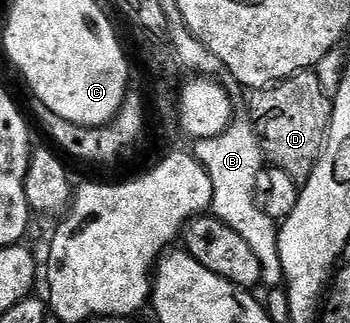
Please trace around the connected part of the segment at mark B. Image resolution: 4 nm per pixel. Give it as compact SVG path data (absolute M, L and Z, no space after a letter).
M237 117L218 136L202 138L195 143L196 158L204 165L210 180L214 184L214 196L210 207L215 217L223 220L227 226L234 228L262 264L262 282L266 287L283 287L282 256L278 256L277 219L266 216L256 203L256 185L260 171L265 169L264 149L260 146L260 137L256 135L256 127L247 117Z

